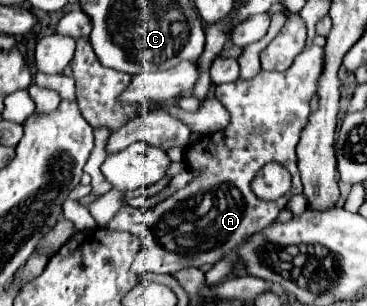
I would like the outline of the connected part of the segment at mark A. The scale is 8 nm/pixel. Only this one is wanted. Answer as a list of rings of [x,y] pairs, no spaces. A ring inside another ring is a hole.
[[[311,44],[285,72],[261,70],[253,80],[237,80],[231,84],[219,84],[215,88],[215,98],[229,110],[231,122],[225,130],[199,138],[187,150],[187,166],[203,168],[203,172],[157,206],[147,210],[125,206],[107,224],[111,230],[129,232],[141,240],[141,252],[133,262],[135,274],[175,274],[179,268],[215,264],[225,258],[225,254],[235,250],[237,244],[243,244],[247,236],[253,236],[277,220],[289,198],[301,194],[303,190],[297,170],[295,146],[311,116],[309,102],[317,94],[321,74],[323,46]],[[271,160],[283,164],[291,172],[293,186],[289,190],[289,196],[281,196],[273,202],[263,202],[257,200],[249,184],[257,170]]]

